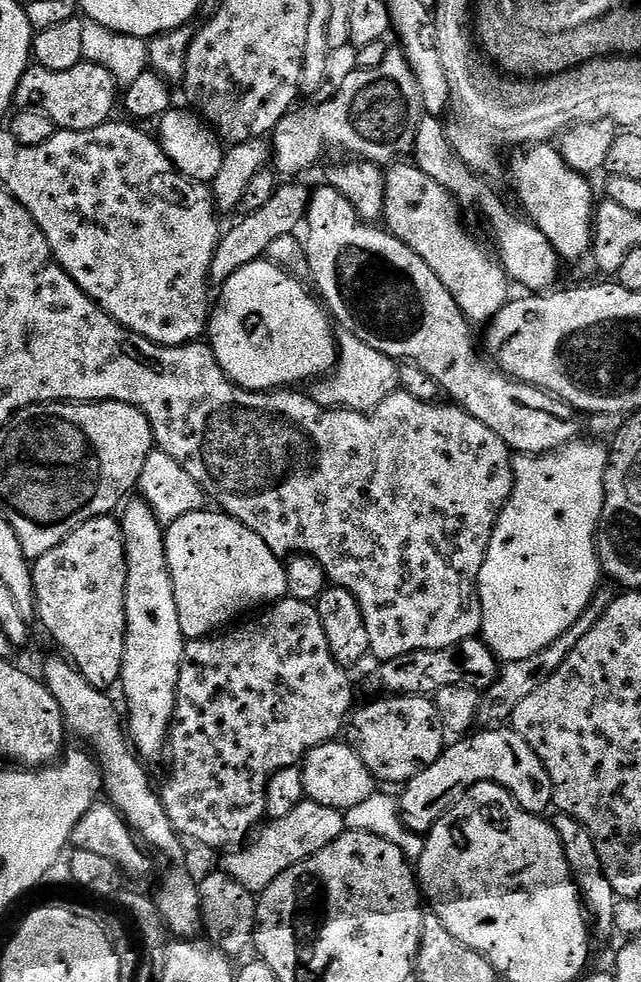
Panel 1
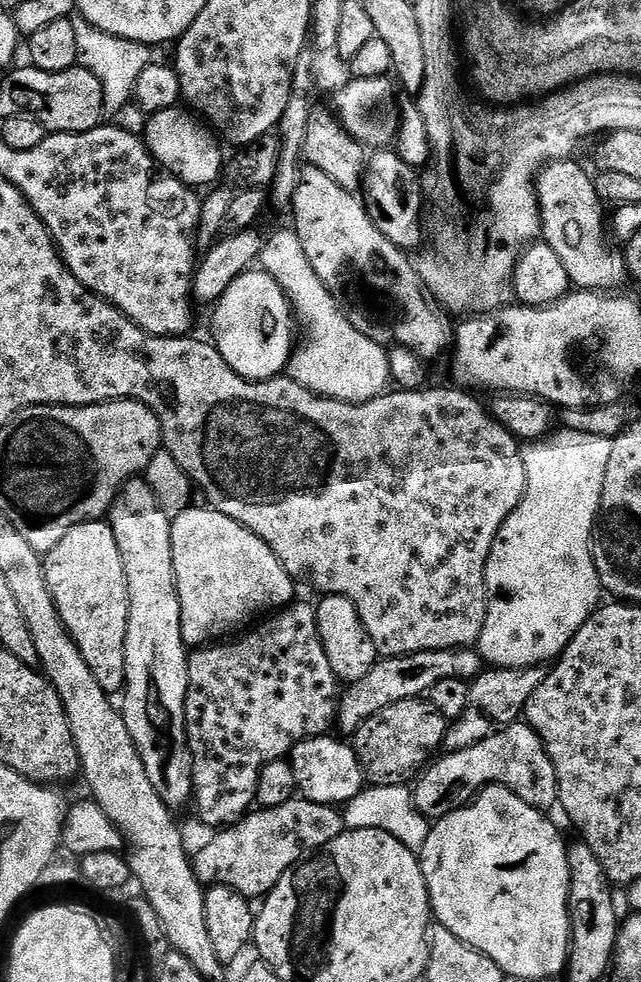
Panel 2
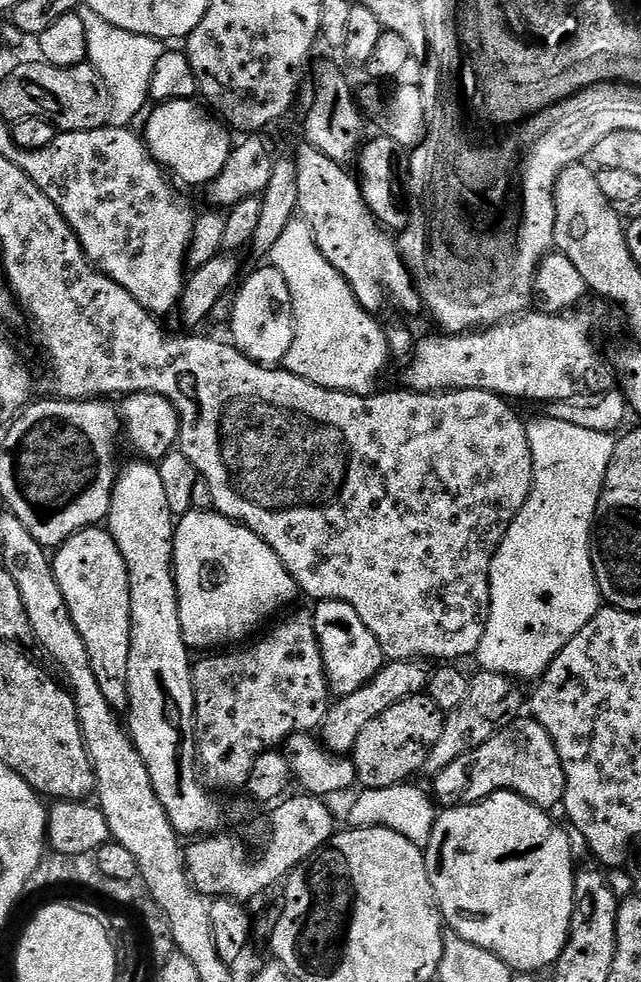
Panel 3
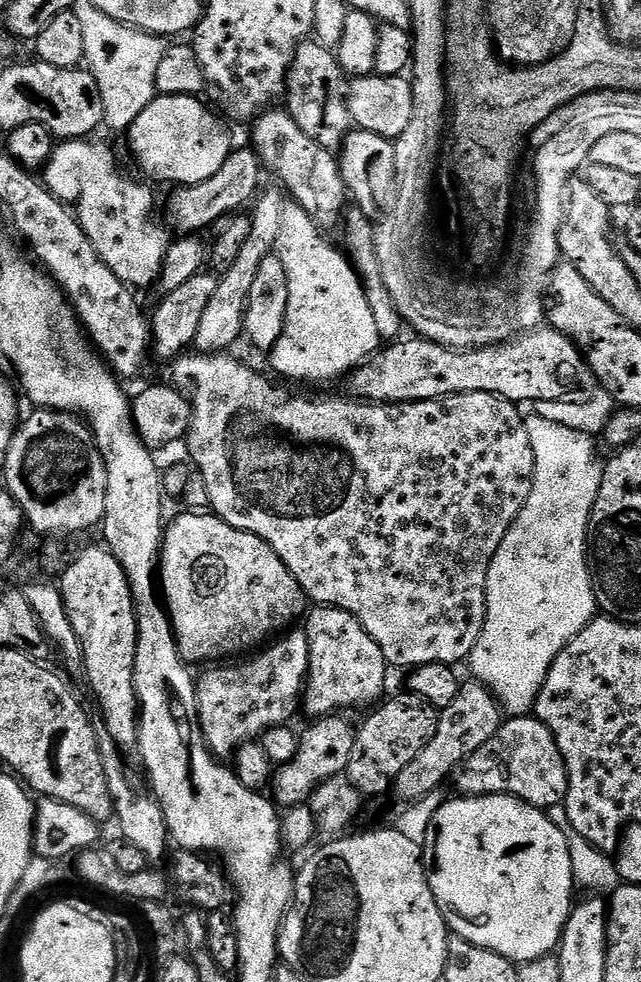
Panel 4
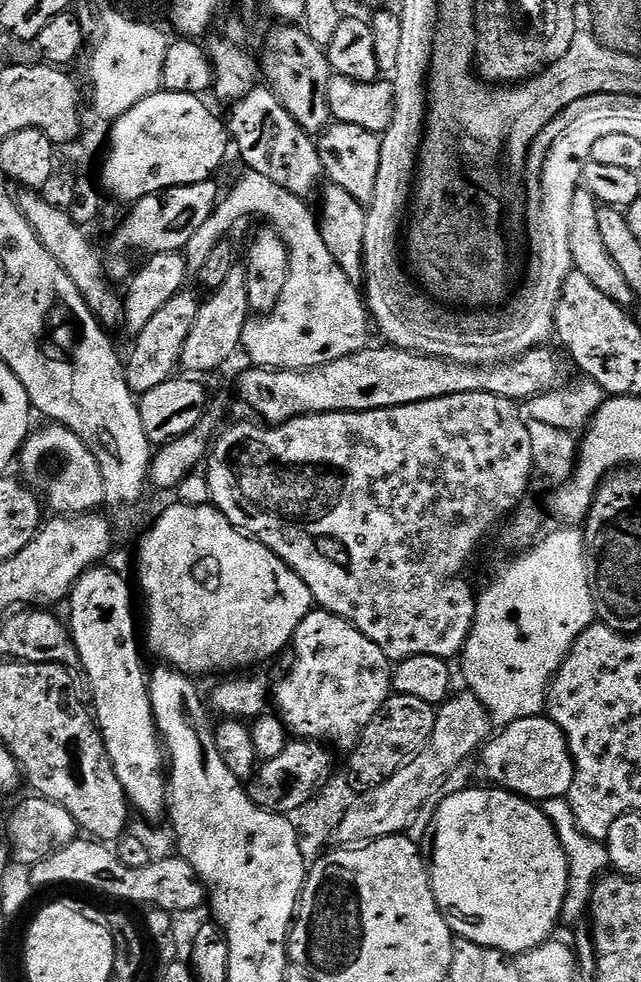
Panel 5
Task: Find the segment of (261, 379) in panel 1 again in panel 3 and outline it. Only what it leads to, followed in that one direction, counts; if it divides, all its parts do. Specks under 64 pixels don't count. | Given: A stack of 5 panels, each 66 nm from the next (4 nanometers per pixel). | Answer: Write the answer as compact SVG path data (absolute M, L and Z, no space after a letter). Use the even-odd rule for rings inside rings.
M265 266L248 276L244 285L239 285L235 293L236 304L231 305L230 320L232 324L231 343L235 344L247 360L255 364L276 366L283 361L290 350L292 341L292 299L290 290L277 268Z

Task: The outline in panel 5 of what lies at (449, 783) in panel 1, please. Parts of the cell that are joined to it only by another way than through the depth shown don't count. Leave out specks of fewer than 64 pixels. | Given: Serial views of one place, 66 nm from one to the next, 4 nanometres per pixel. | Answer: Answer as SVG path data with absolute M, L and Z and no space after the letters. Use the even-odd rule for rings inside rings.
M544 714L531 716L501 727L499 732L500 736L493 735L478 756L479 763L484 763L484 772L492 779L489 781L493 785L503 785L515 796L533 802L567 797L574 782L576 767L566 742L566 734L562 734L554 721Z

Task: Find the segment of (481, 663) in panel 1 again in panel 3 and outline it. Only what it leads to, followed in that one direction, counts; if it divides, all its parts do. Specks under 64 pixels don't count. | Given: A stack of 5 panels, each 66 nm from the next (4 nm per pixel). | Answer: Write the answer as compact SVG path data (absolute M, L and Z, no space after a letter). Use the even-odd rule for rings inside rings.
M394 660L385 663L378 675L370 678L366 686L362 686L362 690L354 690L354 694L333 699L329 703L324 723L318 729L320 743L331 755L348 756L358 742L358 734L362 734L362 730L366 730L367 724L374 722L378 714L390 710L390 706L398 706L398 702L406 698L419 696L425 691L430 675L430 668L426 665L424 660Z

